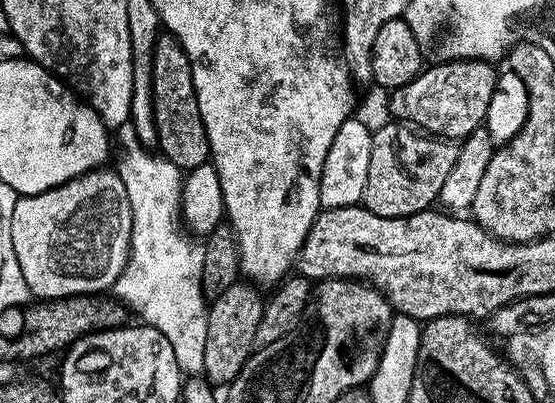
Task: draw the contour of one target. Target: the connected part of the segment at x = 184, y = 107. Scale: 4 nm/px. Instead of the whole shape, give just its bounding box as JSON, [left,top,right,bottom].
[152,33,209,173]

